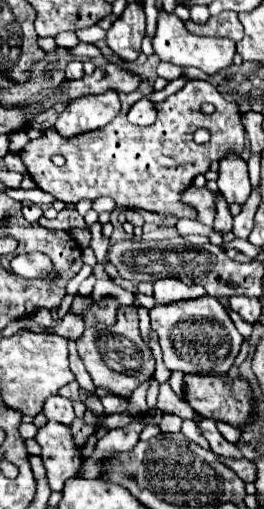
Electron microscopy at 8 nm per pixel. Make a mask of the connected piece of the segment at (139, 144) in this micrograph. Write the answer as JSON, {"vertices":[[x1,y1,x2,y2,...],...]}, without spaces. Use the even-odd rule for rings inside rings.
{"vertices":[[189,80,177,94,159,102,157,122,149,128,141,128,129,124,125,116,117,116,111,124,81,134,79,138,63,138,55,130,47,130,45,136,31,140,23,150,23,162,27,166,29,176,37,184,37,188,53,194,57,200,67,204,77,204,83,198,95,200,99,196,111,196,119,208,141,208,155,212,159,216,175,216,175,218,191,218,197,220,197,212,193,206,187,206,181,200,181,194,191,186,197,174,205,174,213,160,219,160,227,154,241,156,245,150,245,128,241,124,241,112,235,104,227,102,215,86,203,80],[197,128,207,128,211,132,211,140,207,144,195,144,193,132],[53,154,61,154,65,158,63,166,55,166,51,162]]}

